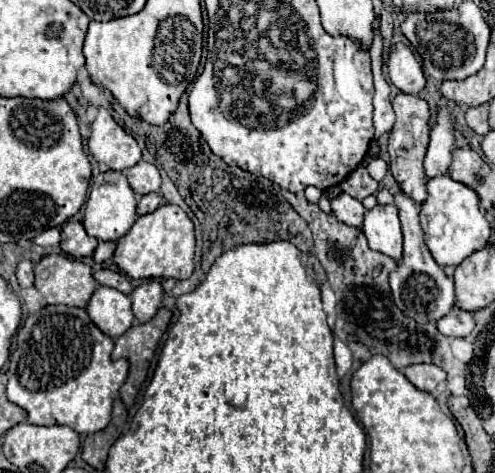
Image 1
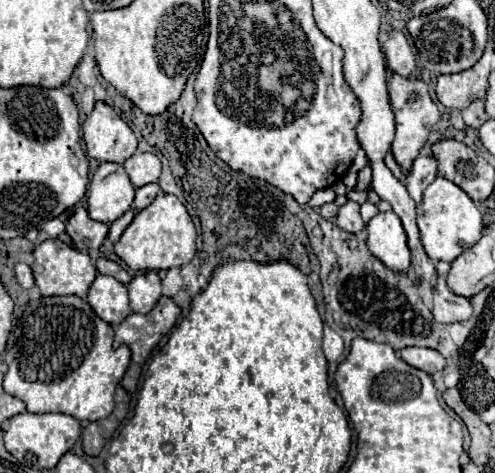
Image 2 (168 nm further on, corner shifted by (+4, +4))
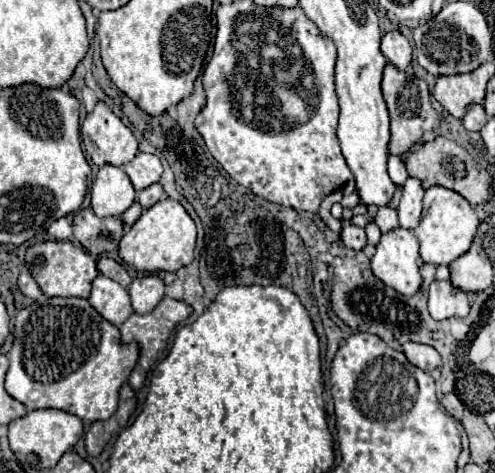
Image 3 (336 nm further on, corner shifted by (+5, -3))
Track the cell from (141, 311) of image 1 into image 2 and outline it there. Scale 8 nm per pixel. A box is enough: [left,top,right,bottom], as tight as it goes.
[129,272,161,314]

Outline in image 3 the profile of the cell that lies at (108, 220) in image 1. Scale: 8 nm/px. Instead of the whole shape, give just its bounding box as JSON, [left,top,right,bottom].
[90,165,134,217]

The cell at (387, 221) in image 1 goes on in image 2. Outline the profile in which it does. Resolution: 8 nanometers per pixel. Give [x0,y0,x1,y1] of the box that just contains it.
[367,212,411,272]

